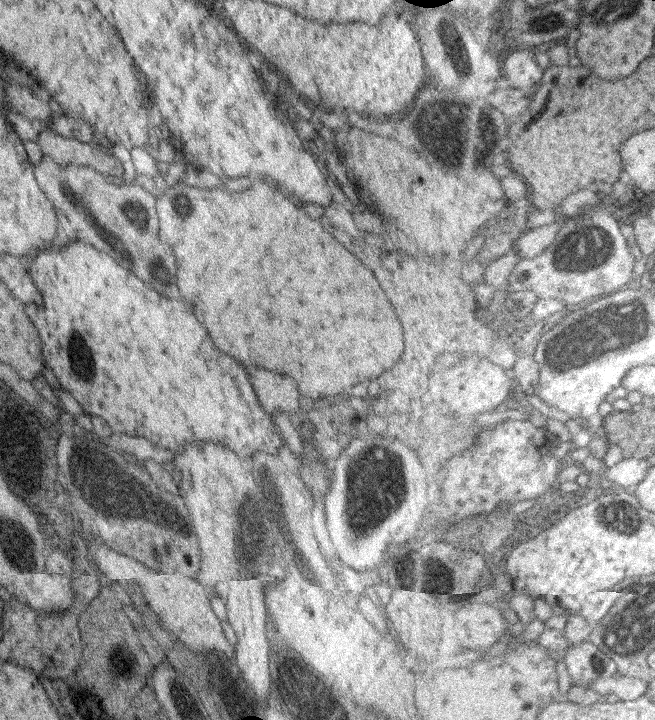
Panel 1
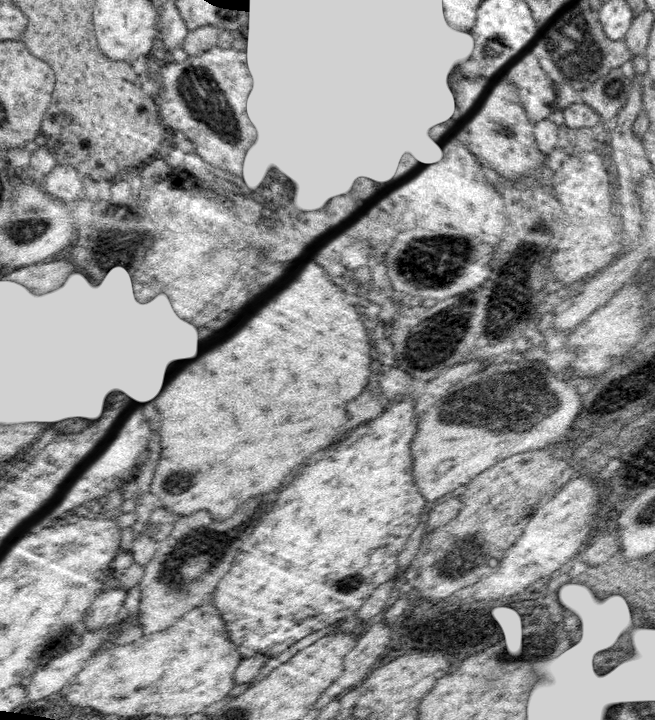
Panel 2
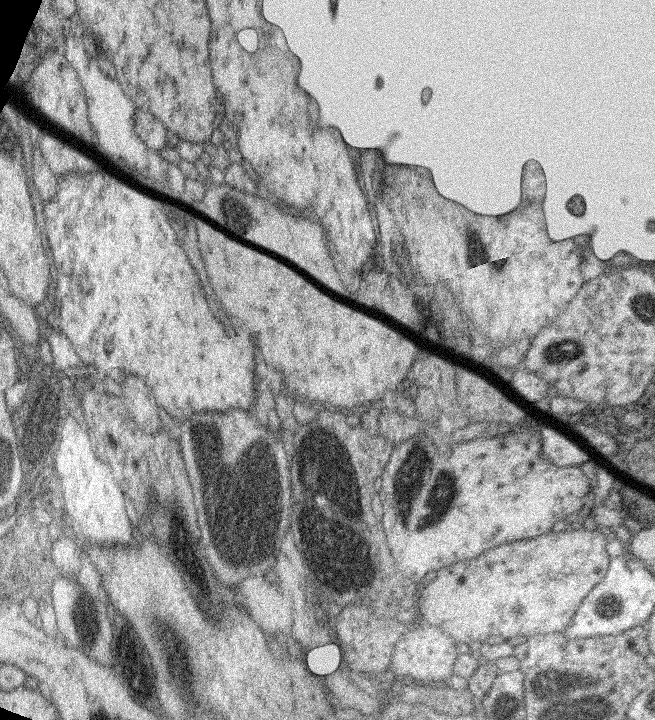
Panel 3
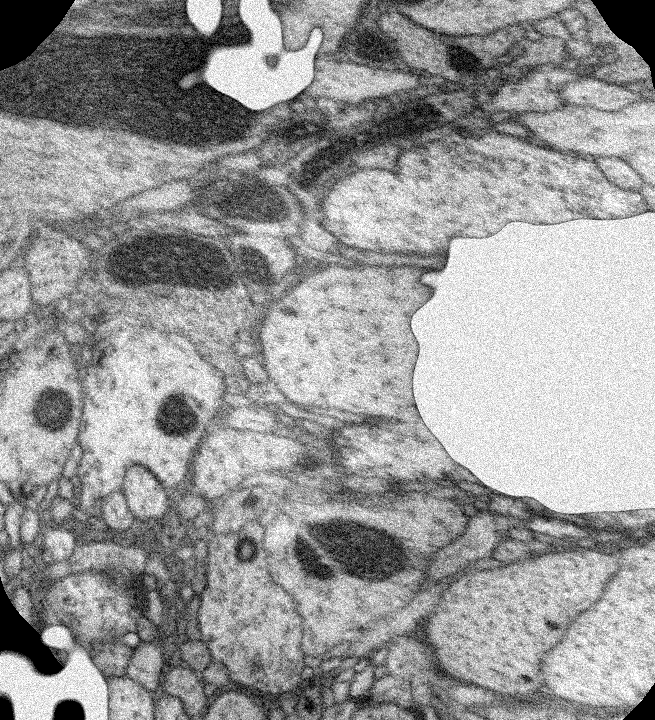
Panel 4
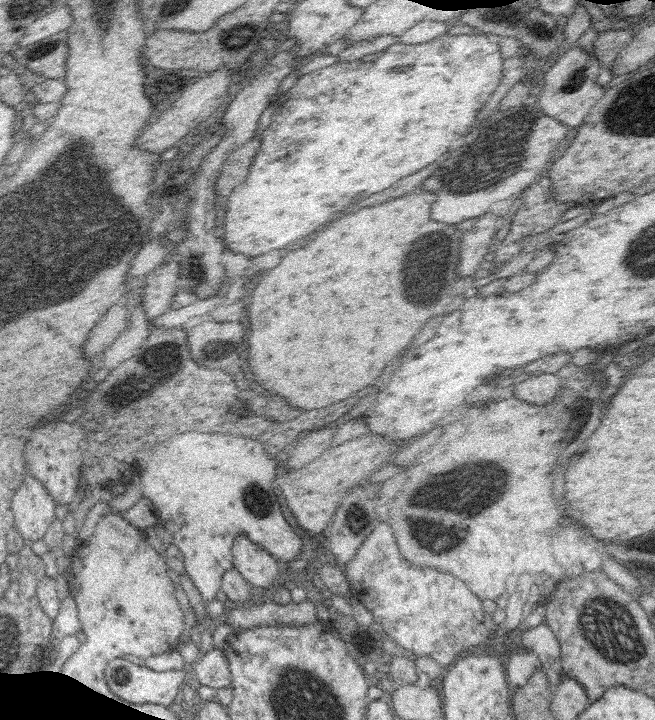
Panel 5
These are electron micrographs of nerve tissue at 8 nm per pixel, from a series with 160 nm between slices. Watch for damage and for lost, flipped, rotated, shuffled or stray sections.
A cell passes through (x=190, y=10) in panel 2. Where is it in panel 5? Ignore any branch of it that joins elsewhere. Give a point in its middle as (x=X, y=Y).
(x=412, y=704)

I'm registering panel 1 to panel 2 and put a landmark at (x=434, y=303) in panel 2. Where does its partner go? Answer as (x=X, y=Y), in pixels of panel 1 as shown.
(x=359, y=474)

